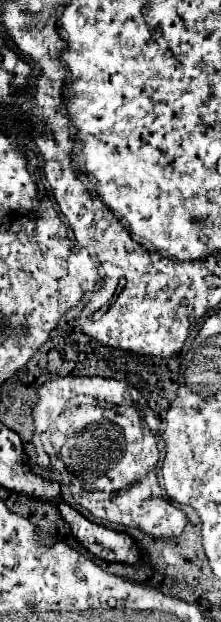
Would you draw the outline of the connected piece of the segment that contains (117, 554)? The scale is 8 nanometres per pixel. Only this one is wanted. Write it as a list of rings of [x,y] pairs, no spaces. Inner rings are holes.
[[[58,504],[58,510],[64,522],[70,524],[72,534],[78,538],[78,542],[94,556],[108,562],[122,562],[122,564],[134,564],[140,560],[140,550],[128,534],[92,524],[68,504]]]

